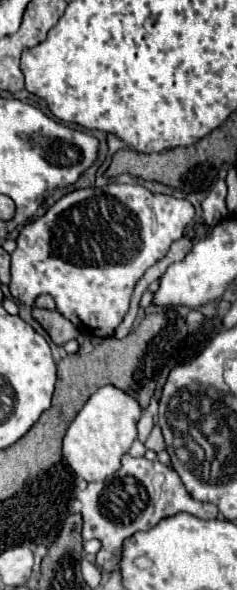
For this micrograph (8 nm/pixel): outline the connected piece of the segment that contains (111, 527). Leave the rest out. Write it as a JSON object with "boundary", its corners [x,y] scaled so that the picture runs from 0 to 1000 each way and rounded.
{"boundary":[[[519,771],[511,778],[511,795],[451,808],[443,815],[418,815],[418,819],[376,819],[367,829],[350,829],[333,836],[333,849],[350,856],[350,914],[418,914],[426,917],[426,931],[409,934],[409,951],[401,958],[426,964],[426,968],[502,968],[502,947],[511,947],[511,937],[519,937],[519,917],[544,914],[561,903],[578,900],[620,900],[637,893],[654,893],[679,880],[696,876],[722,876],[722,873],[747,873],[747,869],[806,869],[840,880],[916,880],[924,873],[924,863],[890,853],[840,853],[823,846],[806,846],[755,812],[755,805],[705,792],[705,788],[679,788],[671,781],[620,781],[612,775],[553,775],[553,771]]]}

